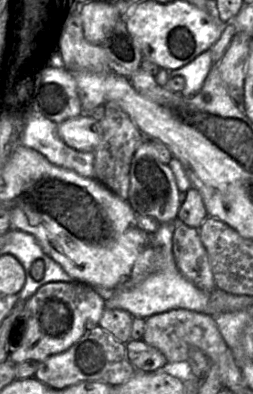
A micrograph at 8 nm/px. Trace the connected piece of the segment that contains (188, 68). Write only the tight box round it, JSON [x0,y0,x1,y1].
[168,49,212,97]

